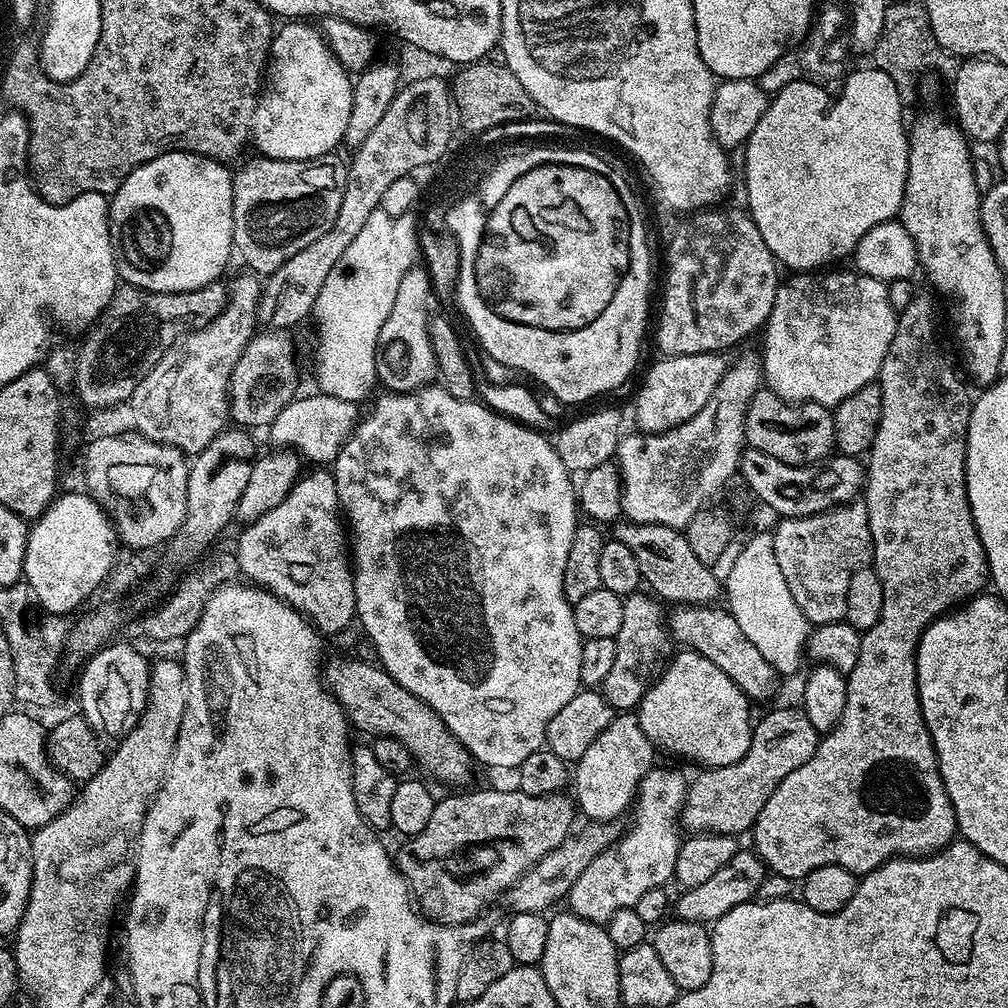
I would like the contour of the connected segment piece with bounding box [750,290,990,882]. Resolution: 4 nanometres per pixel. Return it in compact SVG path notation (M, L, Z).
M917 291L910 306L899 309L894 338L890 342L890 350L886 350L886 358L882 362L878 377L878 383L882 390L882 418L878 422L878 430L874 434L872 447L866 453L866 479L862 489L862 499L870 522L871 567L876 569L878 582L882 582L882 614L878 618L878 622L874 622L874 626L870 626L867 632L860 637L858 662L854 662L854 670L847 673L846 676L848 693L840 723L817 743L814 754L809 760L802 762L802 766L798 766L798 770L793 770L791 774L786 774L786 778L782 778L782 782L776 787L774 794L770 794L770 798L766 798L766 806L762 806L756 823L750 829L750 837L752 836L753 842L756 843L754 845L756 855L773 873L785 876L786 879L793 882L803 881L804 877L810 874L810 870L814 870L818 866L837 864L851 872L863 874L874 871L887 860L910 856L931 856L933 852L947 848L958 836L954 806L946 794L946 786L942 782L940 773L940 763L936 760L936 748L932 744L932 736L928 732L924 715L920 709L920 695L916 685L916 647L924 631L939 616L971 600L973 596L981 595L985 591L990 577L986 550L978 538L978 530L972 521L972 511L966 490L966 474L964 473L964 459L968 453L968 423L974 400L971 395L968 397L967 386L960 381L955 366L944 357L944 352L940 349L940 340L936 337L937 297L931 291L928 292Z

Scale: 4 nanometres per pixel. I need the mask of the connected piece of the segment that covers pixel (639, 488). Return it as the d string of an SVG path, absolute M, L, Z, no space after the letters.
M752 352L733 359L729 363L726 374L722 374L722 382L714 386L714 394L710 394L710 402L677 428L665 432L645 434L639 430L633 431L633 436L625 435L616 447L615 463L620 470L620 485L624 491L622 512L634 524L661 524L671 528L684 529L705 506L724 488L724 483L731 476L737 475L740 466L740 455L744 452L746 441L744 427L746 426L746 410L754 398L754 394L764 384L764 365L761 357Z

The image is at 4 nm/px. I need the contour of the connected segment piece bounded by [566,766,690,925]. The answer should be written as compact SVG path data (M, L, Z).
M653 766L642 778L640 790L636 793L634 811L632 816L632 829L627 829L626 834L621 835L615 844L611 844L606 850L602 850L582 870L582 874L574 882L574 886L568 892L566 904L570 911L578 918L586 918L595 924L607 925L614 914L623 908L635 908L638 898L646 894L646 890L654 890L667 885L675 877L678 852L682 843L682 813L688 799L689 777L684 777L676 768L660 768Z

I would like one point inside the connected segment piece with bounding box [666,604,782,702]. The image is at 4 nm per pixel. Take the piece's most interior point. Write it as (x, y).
(709, 630)

